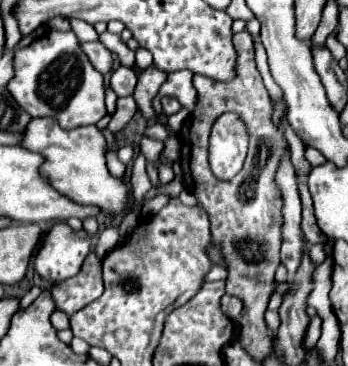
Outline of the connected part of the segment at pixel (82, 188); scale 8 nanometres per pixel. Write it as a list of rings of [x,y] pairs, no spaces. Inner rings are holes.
[[[48,117],[32,119],[28,131],[24,133],[22,145],[46,157],[46,163],[42,165],[42,173],[52,183],[52,187],[56,187],[62,195],[70,197],[80,205],[96,205],[108,215],[124,213],[128,209],[130,187],[128,183],[124,183],[124,179],[112,177],[110,171],[106,169],[106,159],[104,159],[106,141],[96,125],[64,131],[56,123],[56,119],[48,119]]]

